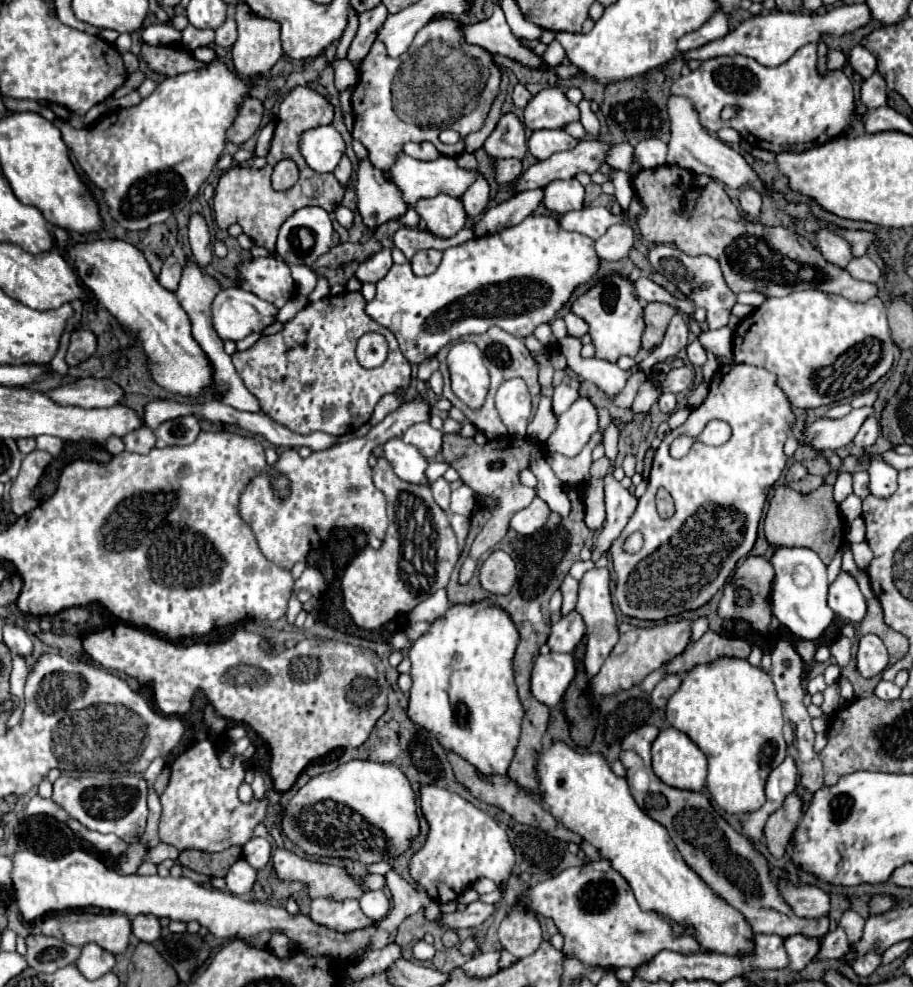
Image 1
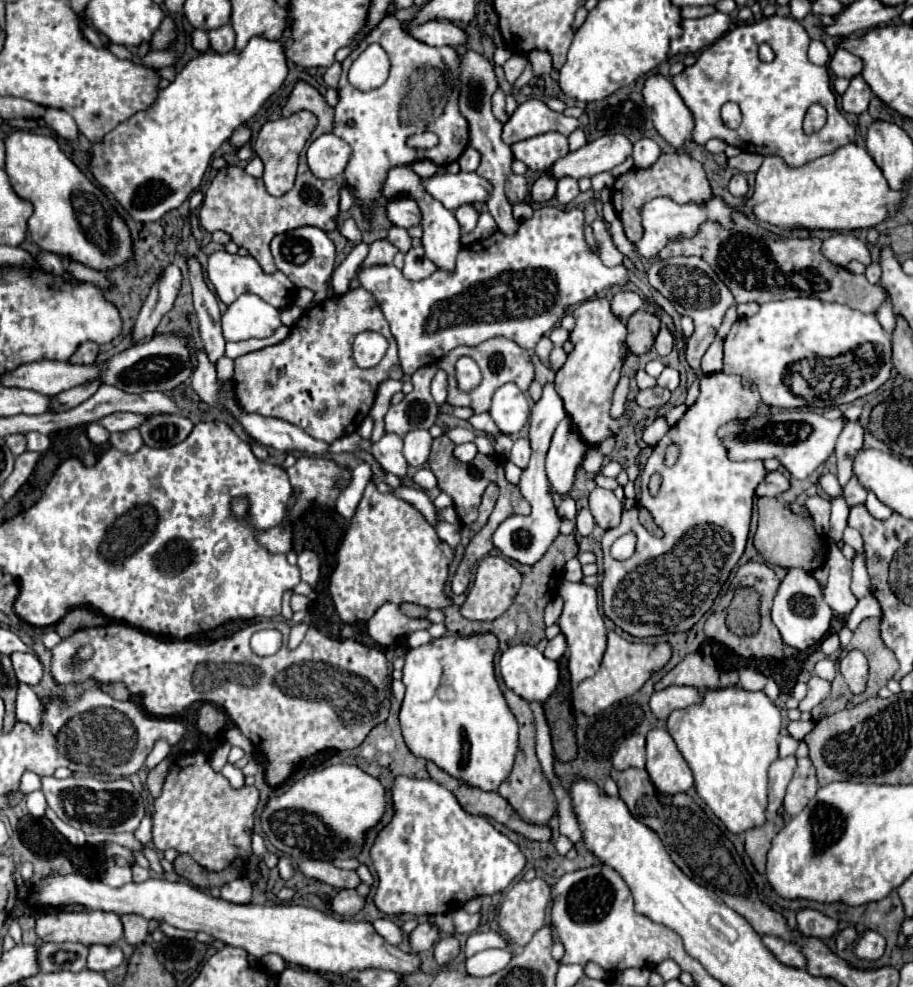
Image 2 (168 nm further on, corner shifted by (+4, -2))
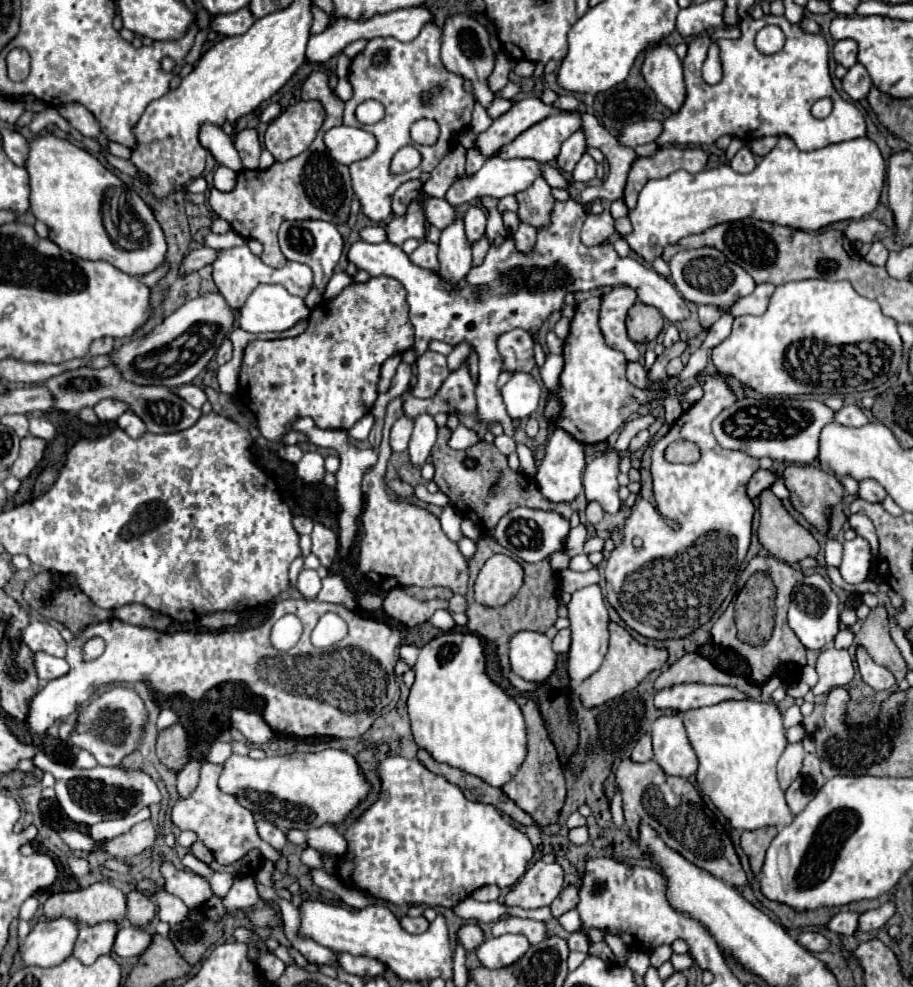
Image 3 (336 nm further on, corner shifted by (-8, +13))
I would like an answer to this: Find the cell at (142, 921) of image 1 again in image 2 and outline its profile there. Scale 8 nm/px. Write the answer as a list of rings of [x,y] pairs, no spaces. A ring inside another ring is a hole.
[[[122,915],[122,925],[124,925],[124,939],[130,945],[140,945],[146,935],[148,935],[148,921],[142,919],[140,915]]]

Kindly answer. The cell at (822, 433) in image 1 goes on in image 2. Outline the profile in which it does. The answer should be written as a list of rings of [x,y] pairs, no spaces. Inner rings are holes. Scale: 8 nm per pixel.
[[[772,411],[770,415],[752,415],[750,419],[734,419],[718,429],[718,439],[734,461],[748,459],[778,459],[782,467],[796,479],[808,479],[812,471],[822,465],[836,445],[836,437],[844,427],[842,419],[826,419],[814,411]]]

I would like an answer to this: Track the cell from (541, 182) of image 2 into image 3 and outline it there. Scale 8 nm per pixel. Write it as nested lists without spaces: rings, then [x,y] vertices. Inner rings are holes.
[[[578,130],[562,144],[562,150],[560,150],[558,158],[556,158],[558,170],[560,172],[572,172],[574,166],[578,164],[578,160],[582,158],[584,150],[586,150],[586,138],[584,138],[584,132]]]

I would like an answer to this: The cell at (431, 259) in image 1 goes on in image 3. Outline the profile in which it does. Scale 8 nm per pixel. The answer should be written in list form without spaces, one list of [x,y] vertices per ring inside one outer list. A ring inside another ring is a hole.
[[[424,238],[420,242],[420,246],[410,254],[410,260],[416,266],[430,268],[430,270],[438,270],[438,244],[434,244],[428,238]]]

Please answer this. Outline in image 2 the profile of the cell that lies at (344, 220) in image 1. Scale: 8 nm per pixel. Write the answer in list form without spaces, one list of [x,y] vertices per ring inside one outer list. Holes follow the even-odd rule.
[[[346,219],[346,221],[344,221],[344,225],[340,227],[340,233],[342,233],[348,241],[352,241],[354,245],[362,243],[362,233],[360,233],[360,229],[356,227],[356,223],[354,223],[352,219]]]

